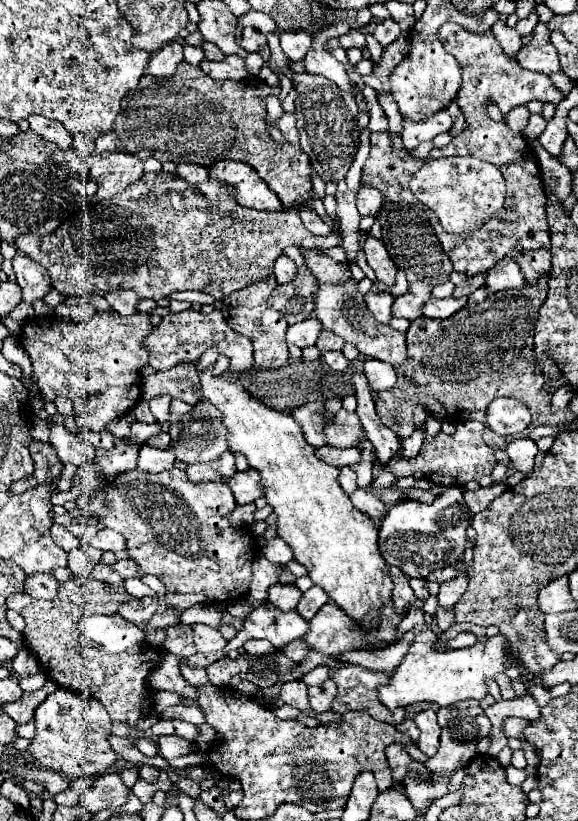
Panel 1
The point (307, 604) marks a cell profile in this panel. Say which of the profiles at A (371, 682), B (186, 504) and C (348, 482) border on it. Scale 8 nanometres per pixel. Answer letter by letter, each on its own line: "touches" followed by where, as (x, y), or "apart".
A: apart
B: apart
C: apart

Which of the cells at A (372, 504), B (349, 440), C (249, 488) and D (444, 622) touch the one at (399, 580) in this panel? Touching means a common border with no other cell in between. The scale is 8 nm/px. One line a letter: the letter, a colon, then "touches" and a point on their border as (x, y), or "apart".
A: apart
B: apart
C: apart
D: apart

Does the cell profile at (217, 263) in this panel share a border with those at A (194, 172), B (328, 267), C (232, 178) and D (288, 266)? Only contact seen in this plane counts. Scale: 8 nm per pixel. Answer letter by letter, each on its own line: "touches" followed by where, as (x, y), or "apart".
A: touches (189, 183)
B: touches (307, 247)
C: touches (238, 202)
D: touches (275, 261)

